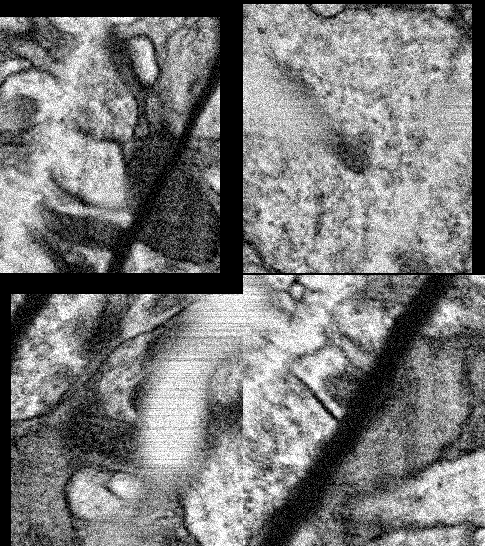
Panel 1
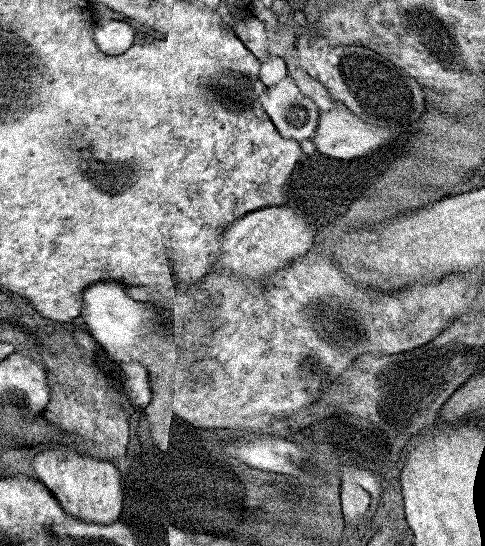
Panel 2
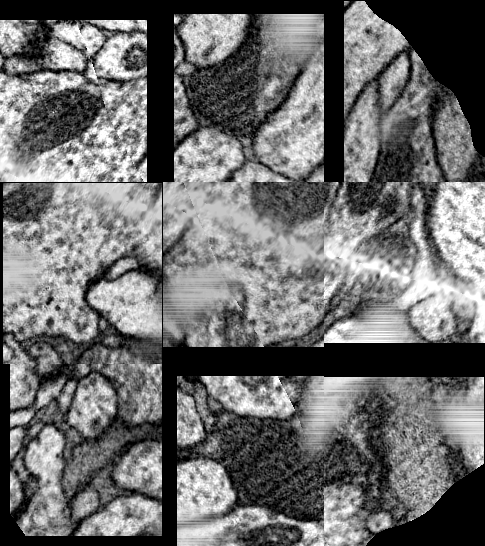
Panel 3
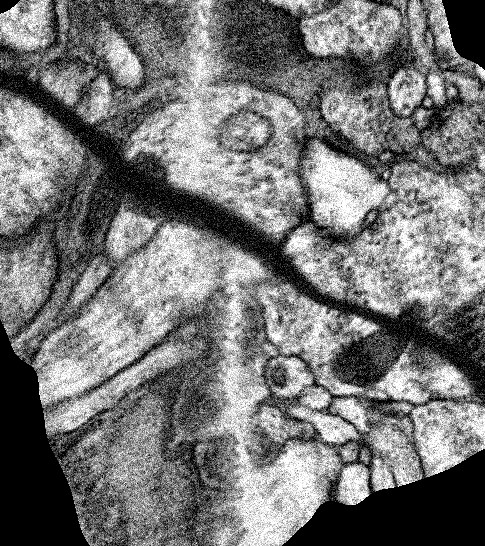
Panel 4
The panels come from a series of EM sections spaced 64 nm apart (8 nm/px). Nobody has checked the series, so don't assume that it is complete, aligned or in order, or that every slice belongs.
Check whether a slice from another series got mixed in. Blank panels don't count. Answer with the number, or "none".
none

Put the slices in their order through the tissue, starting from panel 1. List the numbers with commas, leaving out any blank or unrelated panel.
1, 2, 3, 4

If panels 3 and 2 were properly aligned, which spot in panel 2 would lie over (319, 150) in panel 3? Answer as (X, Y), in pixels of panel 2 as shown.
(388, 281)

